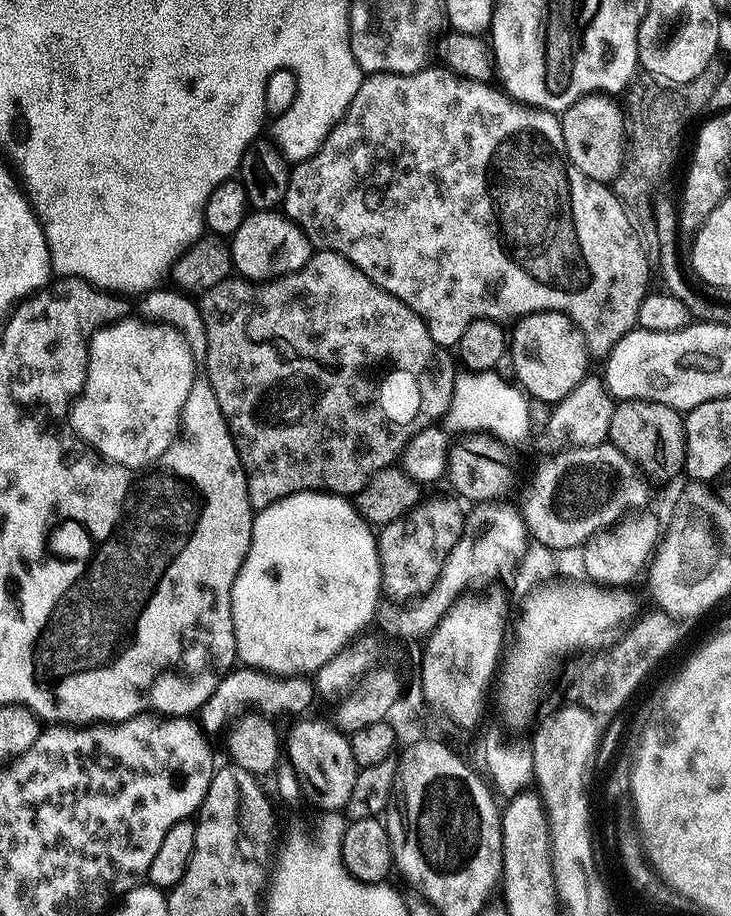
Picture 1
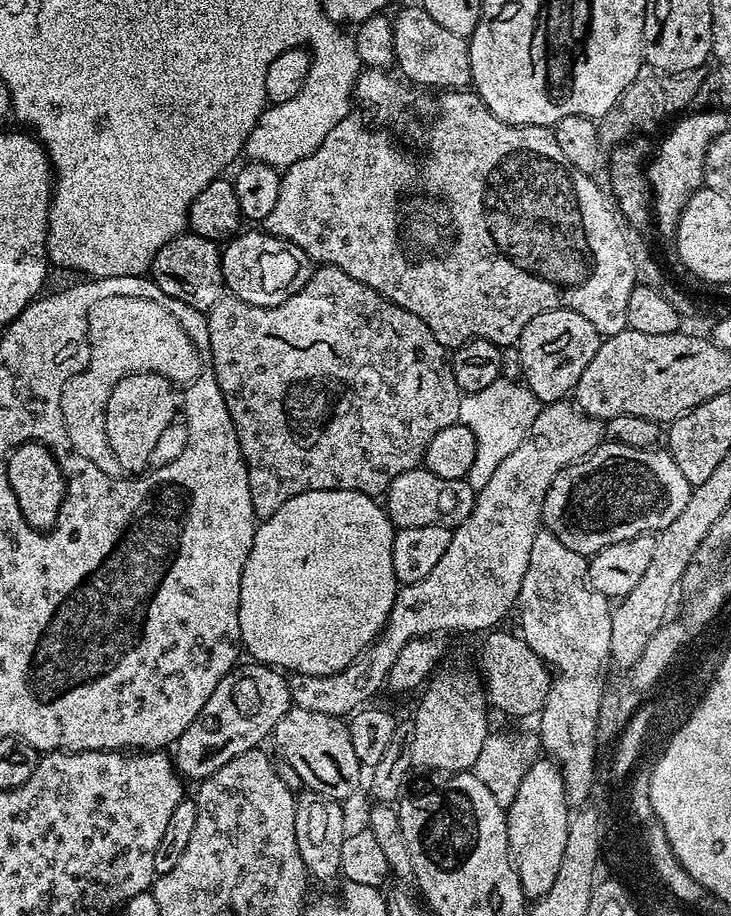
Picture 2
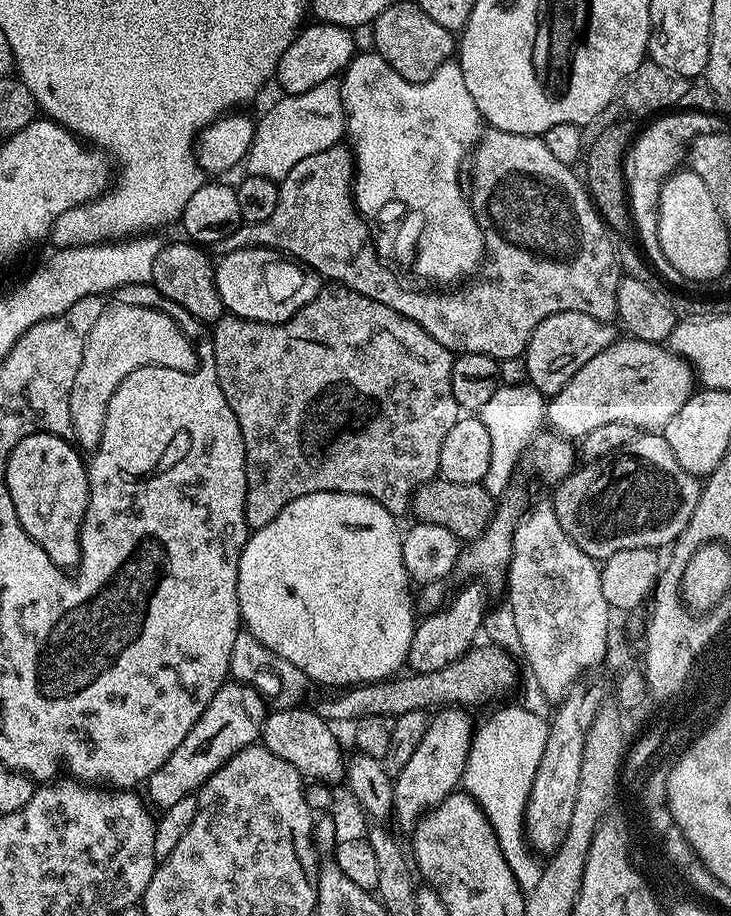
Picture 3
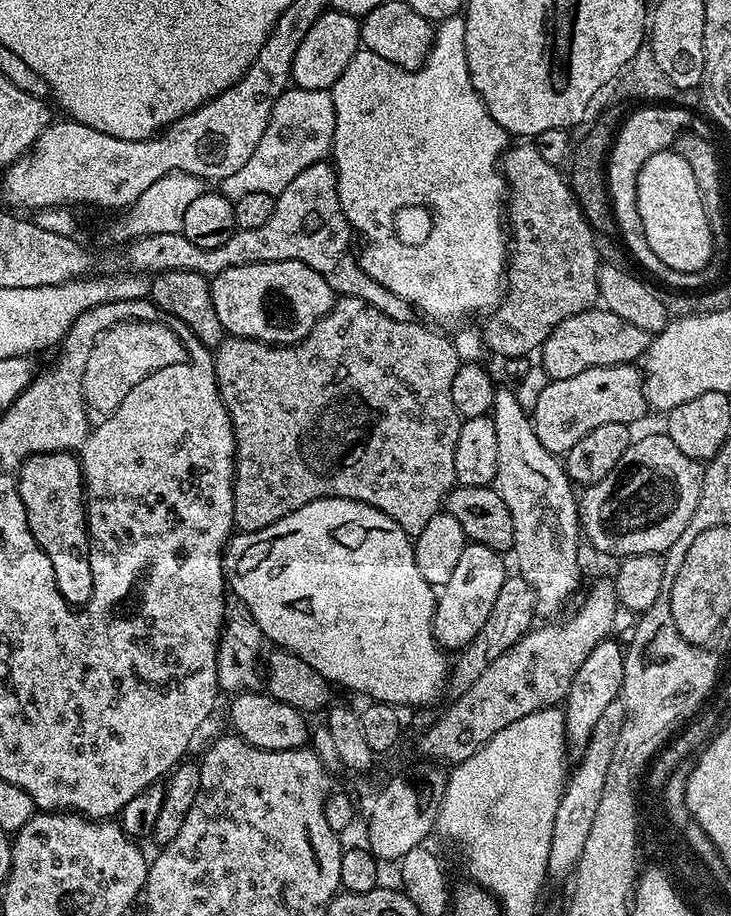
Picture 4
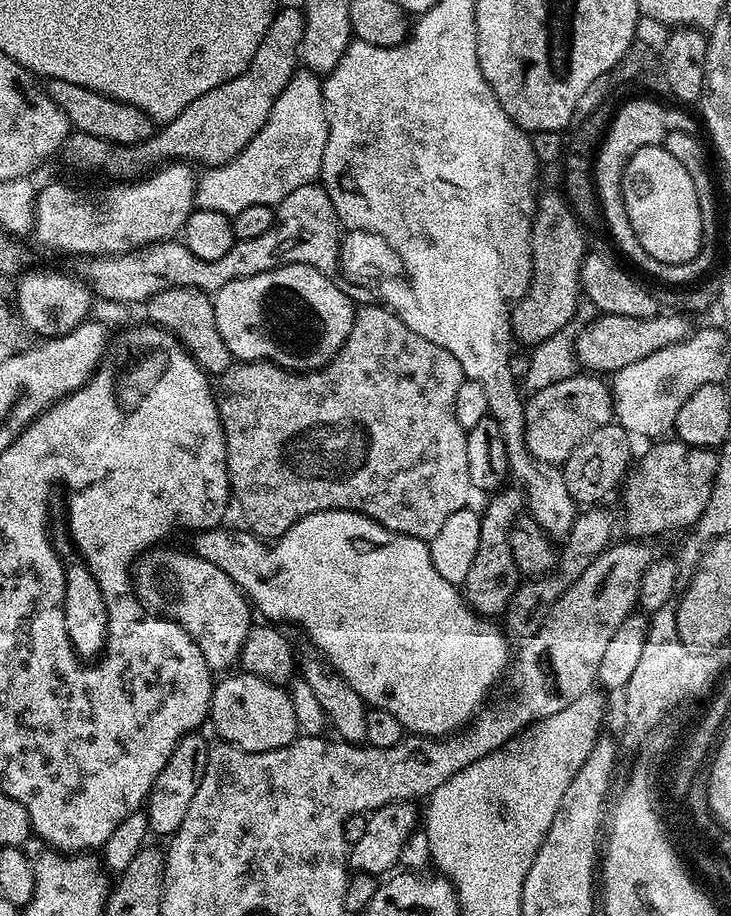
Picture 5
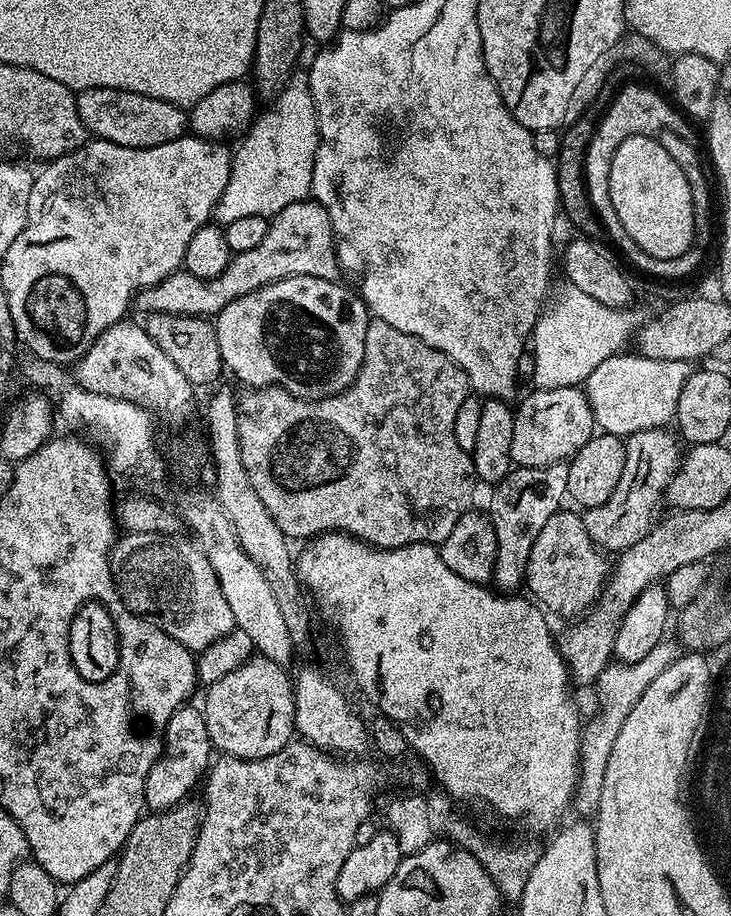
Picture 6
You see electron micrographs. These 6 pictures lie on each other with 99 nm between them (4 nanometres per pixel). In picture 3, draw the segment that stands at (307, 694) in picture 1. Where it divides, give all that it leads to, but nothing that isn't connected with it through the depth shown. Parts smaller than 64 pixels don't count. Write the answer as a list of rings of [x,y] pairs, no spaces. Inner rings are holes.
[[[232,680],[220,687],[174,754],[170,754],[170,758],[166,758],[166,762],[162,762],[162,766],[150,774],[146,782],[147,803],[156,810],[174,806],[174,802],[180,802],[182,798],[199,791],[201,785],[238,750],[257,743],[268,713],[263,700],[263,695],[256,689],[239,681]]]

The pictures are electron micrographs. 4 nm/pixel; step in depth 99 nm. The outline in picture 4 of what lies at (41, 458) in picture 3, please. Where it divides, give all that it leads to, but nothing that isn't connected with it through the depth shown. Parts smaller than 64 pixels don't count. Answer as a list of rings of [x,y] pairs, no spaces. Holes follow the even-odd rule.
[[[34,452],[17,471],[16,489],[26,510],[30,534],[54,566],[62,598],[73,606],[87,604],[94,590],[94,574],[88,557],[88,516],[80,461],[70,452]]]

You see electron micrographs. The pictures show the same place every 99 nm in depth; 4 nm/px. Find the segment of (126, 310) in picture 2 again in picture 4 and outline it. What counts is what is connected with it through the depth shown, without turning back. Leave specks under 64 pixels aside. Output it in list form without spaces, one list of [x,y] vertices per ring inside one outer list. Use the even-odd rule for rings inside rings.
[[[127,320],[111,327],[103,332],[95,340],[94,349],[90,352],[89,361],[86,362],[83,374],[82,388],[85,405],[91,411],[98,411],[99,414],[111,414],[128,396],[128,392],[140,383],[144,377],[160,368],[166,368],[172,364],[182,364],[187,361],[188,349],[185,347],[183,339],[174,334],[168,325],[154,320]]]

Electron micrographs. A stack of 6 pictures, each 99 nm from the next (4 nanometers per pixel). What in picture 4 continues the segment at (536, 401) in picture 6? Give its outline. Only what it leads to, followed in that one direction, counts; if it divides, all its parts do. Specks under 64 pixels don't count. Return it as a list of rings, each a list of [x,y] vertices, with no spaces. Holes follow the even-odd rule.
[[[635,363],[615,364],[614,366],[594,366],[590,370],[582,370],[582,374],[574,374],[574,378],[562,378],[561,380],[549,380],[546,390],[542,390],[542,394],[538,394],[538,402],[530,409],[532,417],[532,425],[538,434],[538,442],[542,442],[542,446],[546,446],[546,450],[557,454],[566,454],[574,446],[574,442],[579,442],[581,438],[586,438],[586,434],[590,434],[590,430],[594,430],[594,426],[606,426],[606,422],[622,422],[623,424],[635,425],[635,420],[640,420],[644,415],[649,415],[648,400],[644,397],[644,374],[643,371]]]

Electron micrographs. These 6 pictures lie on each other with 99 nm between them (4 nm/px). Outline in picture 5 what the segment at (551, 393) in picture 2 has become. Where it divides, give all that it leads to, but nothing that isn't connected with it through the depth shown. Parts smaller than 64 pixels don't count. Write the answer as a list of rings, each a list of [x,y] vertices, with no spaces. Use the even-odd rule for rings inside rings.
[[[618,314],[597,315],[597,320],[590,321],[580,333],[575,333],[577,365],[592,374],[611,374],[630,366],[630,362],[642,362],[642,358],[654,354],[654,350],[662,350],[689,336],[689,317],[684,314],[675,315],[657,314],[650,318],[626,318]]]

